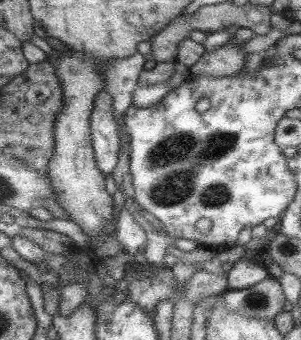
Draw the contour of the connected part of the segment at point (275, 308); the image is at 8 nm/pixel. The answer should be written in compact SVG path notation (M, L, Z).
M271 276L240 290L226 290L224 307L230 313L244 317L260 317L273 320L276 313L282 311L285 298L278 279Z

